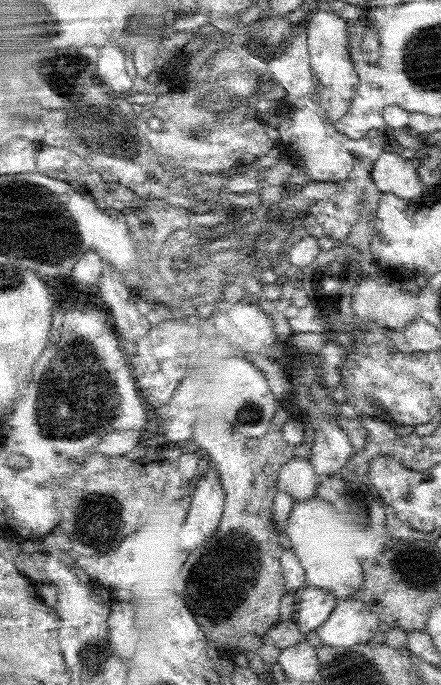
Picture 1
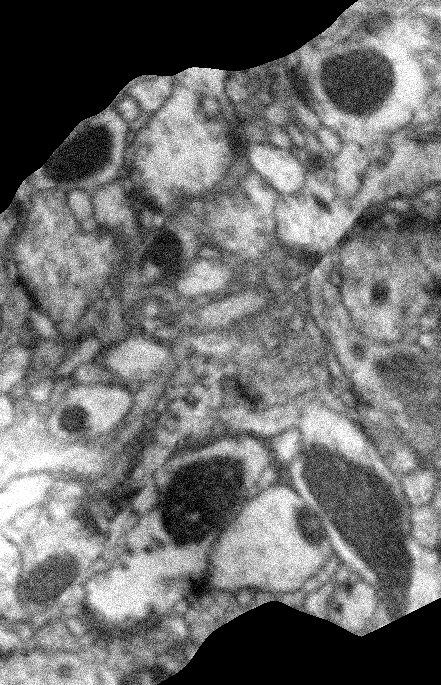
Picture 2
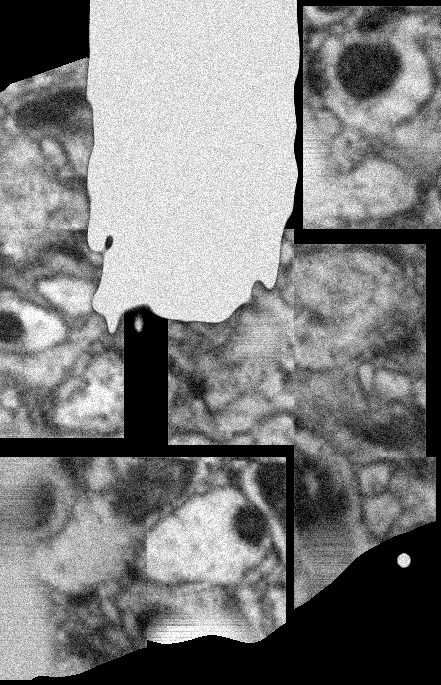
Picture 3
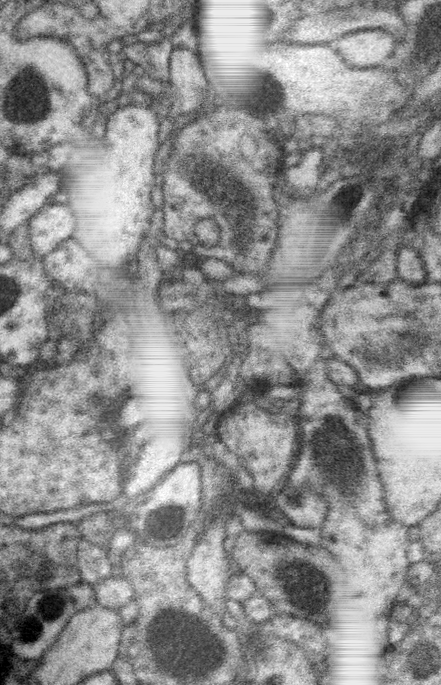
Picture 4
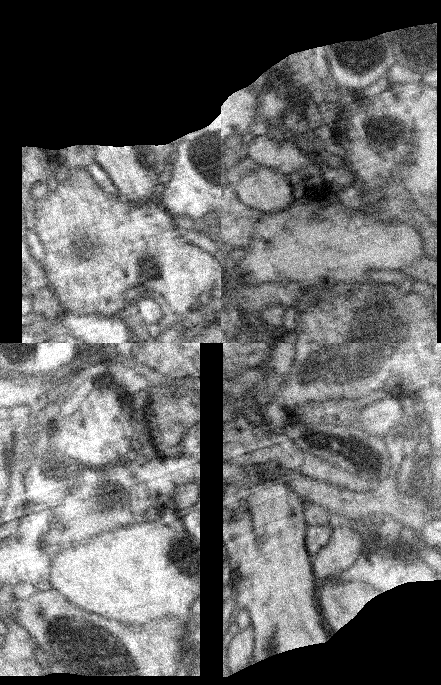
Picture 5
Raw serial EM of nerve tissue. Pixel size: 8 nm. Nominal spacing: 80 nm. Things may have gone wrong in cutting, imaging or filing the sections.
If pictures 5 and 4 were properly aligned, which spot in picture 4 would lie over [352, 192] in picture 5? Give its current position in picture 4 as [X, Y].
[74, 152]

